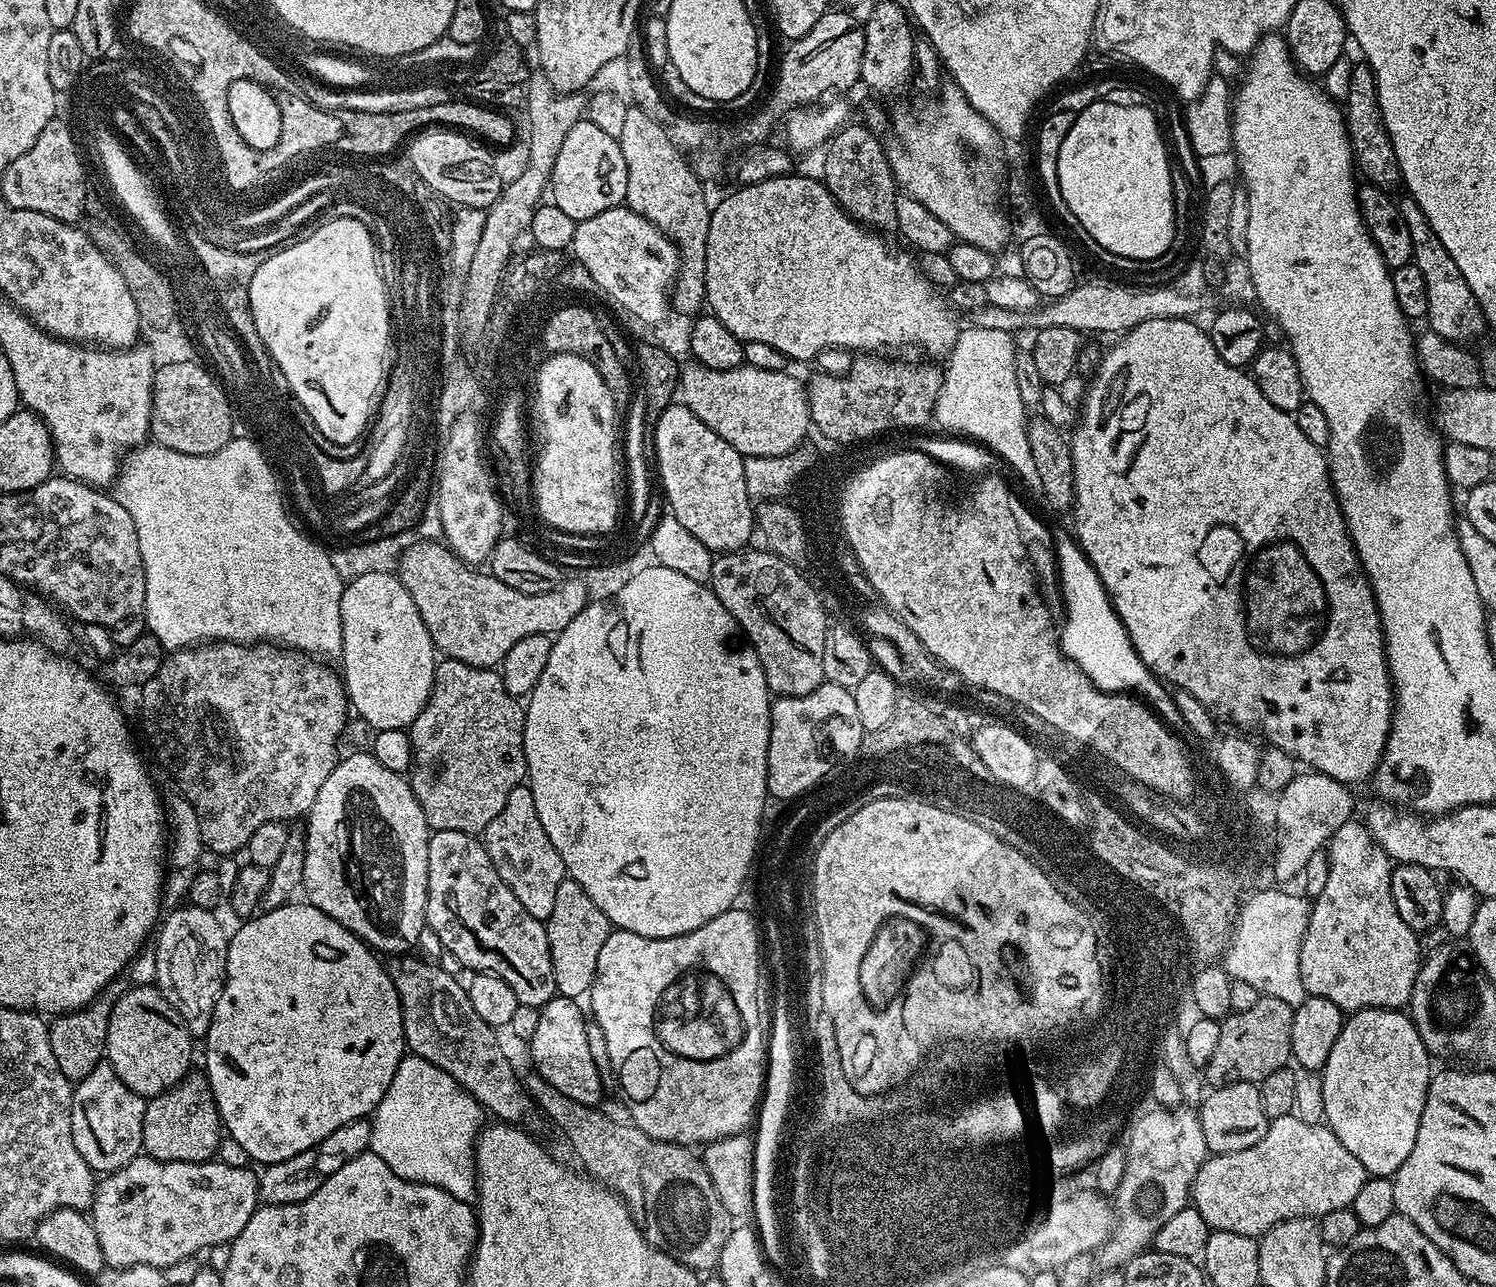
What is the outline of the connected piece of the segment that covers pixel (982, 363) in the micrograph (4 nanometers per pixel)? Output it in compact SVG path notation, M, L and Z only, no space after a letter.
M975 326L965 327L958 334L952 351L946 357L948 368L943 369L942 390L936 399L934 413L935 427L945 428L948 434L967 438L979 445L984 445L1007 463L1033 490L1039 489L1037 467L1027 440L1028 425L1024 416L1024 396L1020 393L1020 376L1016 373L1016 344L1013 333L1002 330L982 330Z

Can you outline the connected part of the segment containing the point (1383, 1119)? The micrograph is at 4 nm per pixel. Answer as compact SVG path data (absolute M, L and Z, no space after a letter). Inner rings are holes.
M1364 1008L1345 1019L1338 1042L1334 1042L1334 1050L1330 1050L1330 1058L1326 1058L1319 1077L1320 1100L1324 1103L1323 1119L1328 1127L1338 1142L1342 1142L1342 1146L1346 1146L1346 1150L1350 1150L1350 1154L1362 1162L1369 1177L1395 1176L1398 1166L1402 1166L1410 1150L1414 1150L1422 1106L1426 1106L1428 1083L1434 1075L1431 1063L1433 1061L1426 1046L1412 1025L1411 1015L1390 1008Z

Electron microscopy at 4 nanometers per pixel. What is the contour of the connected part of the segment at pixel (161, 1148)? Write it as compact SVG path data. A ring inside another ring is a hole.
M192 1070L173 1088L151 1097L142 1118L143 1151L156 1160L177 1160L202 1164L219 1153L222 1125L214 1094L203 1071Z

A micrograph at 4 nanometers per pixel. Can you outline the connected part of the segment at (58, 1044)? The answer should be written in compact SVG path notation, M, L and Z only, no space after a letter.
M117 978L107 984L99 994L89 1001L85 1008L77 1012L65 1012L57 1015L48 1025L50 1034L50 1050L54 1050L54 1059L58 1062L58 1070L66 1074L66 1078L79 1082L94 1070L106 1056L106 1034L110 1030L110 1014L118 1002L118 998L126 991L123 979Z

